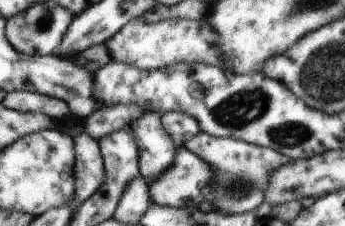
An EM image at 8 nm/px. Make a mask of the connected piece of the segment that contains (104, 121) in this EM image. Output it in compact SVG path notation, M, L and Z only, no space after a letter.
M116 104L108 108L98 107L83 120L83 131L94 141L100 141L110 133L130 127L134 120L146 113L151 113L150 109L142 109L138 105Z

